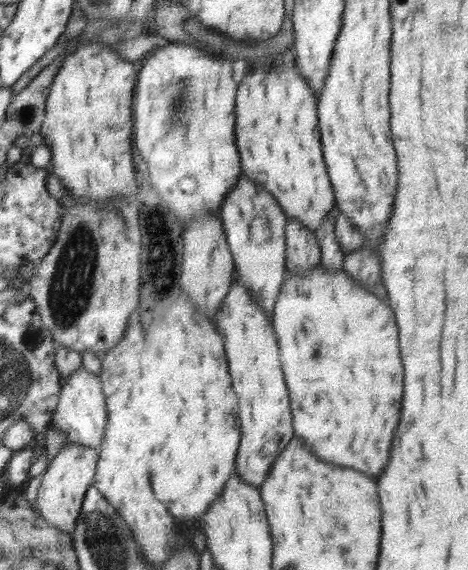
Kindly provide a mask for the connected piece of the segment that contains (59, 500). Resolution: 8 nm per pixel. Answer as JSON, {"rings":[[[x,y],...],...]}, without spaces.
{"rings":[[[68,442],[61,447],[57,455],[51,460],[46,471],[40,475],[41,486],[37,492],[36,507],[41,516],[53,527],[73,534],[73,527],[77,521],[77,515],[81,512],[83,499],[89,486],[94,482],[96,464],[100,451],[95,447],[79,445]]]}

